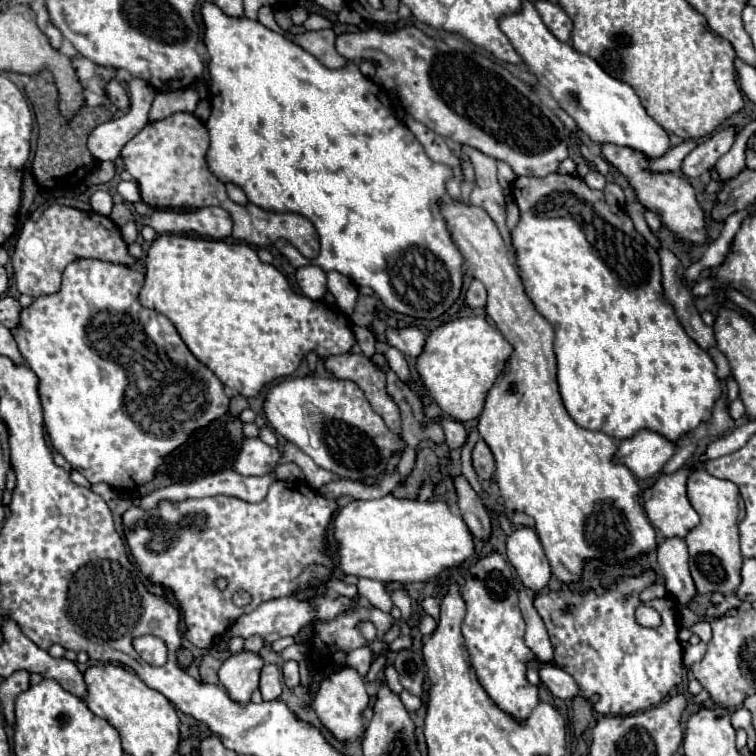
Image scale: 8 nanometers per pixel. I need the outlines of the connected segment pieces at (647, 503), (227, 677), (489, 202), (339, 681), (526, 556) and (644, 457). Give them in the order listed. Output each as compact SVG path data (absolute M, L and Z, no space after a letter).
M688 465L688 467L680 467L678 471L674 473L662 473L656 477L656 481L646 487L642 491L642 503L644 503L644 511L650 519L650 523L660 531L662 537L686 537L686 533L690 529L694 529L694 525L698 525L698 513L694 511L694 507L690 505L688 501L688 495L686 495L686 479L688 475L692 473L694 465Z
M242 649L240 653L230 655L220 667L220 683L228 691L230 697L238 703L250 701L254 689L258 689L260 671L264 667L264 659L258 653Z
M462 145L462 155L466 155L472 161L474 173L476 173L476 187L472 189L470 195L470 203L474 205L482 205L488 215L494 219L496 227L500 229L504 241L508 247L510 245L510 231L506 227L506 207L504 207L504 195L502 195L502 187L496 181L496 159L480 153L474 147L466 147Z
M342 667L340 671L330 673L328 677L322 679L320 689L314 697L314 709L326 729L330 729L338 739L342 741L354 741L364 733L364 723L362 723L362 711L368 707L368 693L364 689L364 681L360 673L352 667Z
M518 527L506 539L508 561L514 565L518 577L532 591L542 591L550 581L550 565L542 543L534 529Z
M640 429L618 447L616 461L624 463L636 477L648 479L662 471L682 441L670 441L652 429Z

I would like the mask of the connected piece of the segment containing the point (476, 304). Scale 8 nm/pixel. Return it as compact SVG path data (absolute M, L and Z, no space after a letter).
M472 281L468 291L466 291L466 299L464 299L464 305L470 307L470 309L482 309L486 305L486 289L480 281Z

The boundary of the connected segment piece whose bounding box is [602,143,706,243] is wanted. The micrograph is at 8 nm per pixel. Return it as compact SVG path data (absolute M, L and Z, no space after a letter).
M612 143L602 145L602 155L606 161L610 161L630 183L630 187L636 191L638 201L654 211L660 221L674 231L680 239L690 241L690 243L702 243L706 239L706 225L704 225L704 213L696 201L694 187L686 181L686 177L672 173L672 171L652 171L650 169L650 159L644 153L638 153L636 149L630 147L620 147Z

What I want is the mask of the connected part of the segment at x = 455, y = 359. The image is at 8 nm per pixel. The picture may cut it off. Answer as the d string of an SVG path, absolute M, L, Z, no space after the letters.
M470 315L434 329L426 337L424 351L416 359L416 369L424 389L446 415L458 421L470 421L480 415L486 391L502 373L510 353L510 343L496 327L492 327L482 315Z

